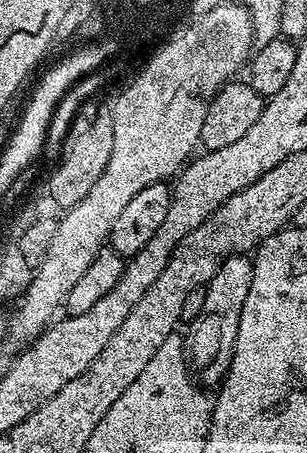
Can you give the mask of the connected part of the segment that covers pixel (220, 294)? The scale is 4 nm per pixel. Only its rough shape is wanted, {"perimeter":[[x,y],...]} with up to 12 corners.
{"perimeter":[[232,255],[204,288],[186,355],[205,388],[232,363],[251,258]]}

